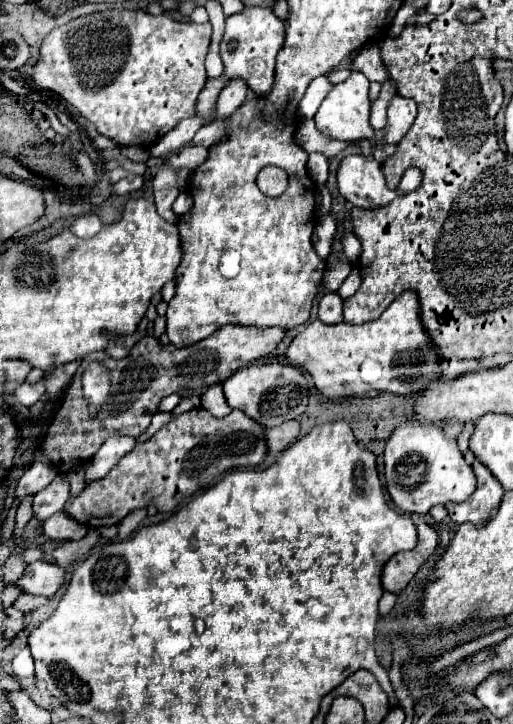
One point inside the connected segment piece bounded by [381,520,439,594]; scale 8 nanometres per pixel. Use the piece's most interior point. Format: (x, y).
(398, 572)

